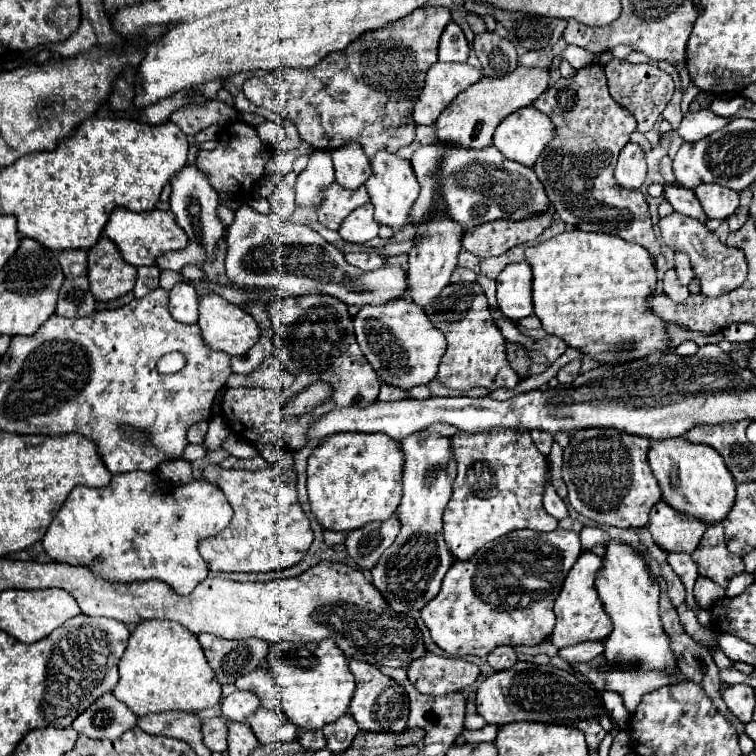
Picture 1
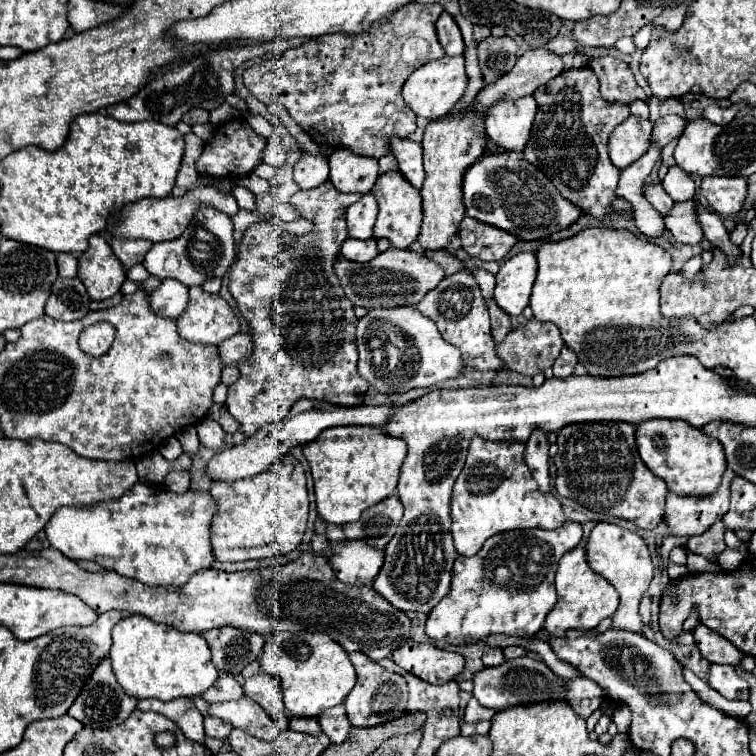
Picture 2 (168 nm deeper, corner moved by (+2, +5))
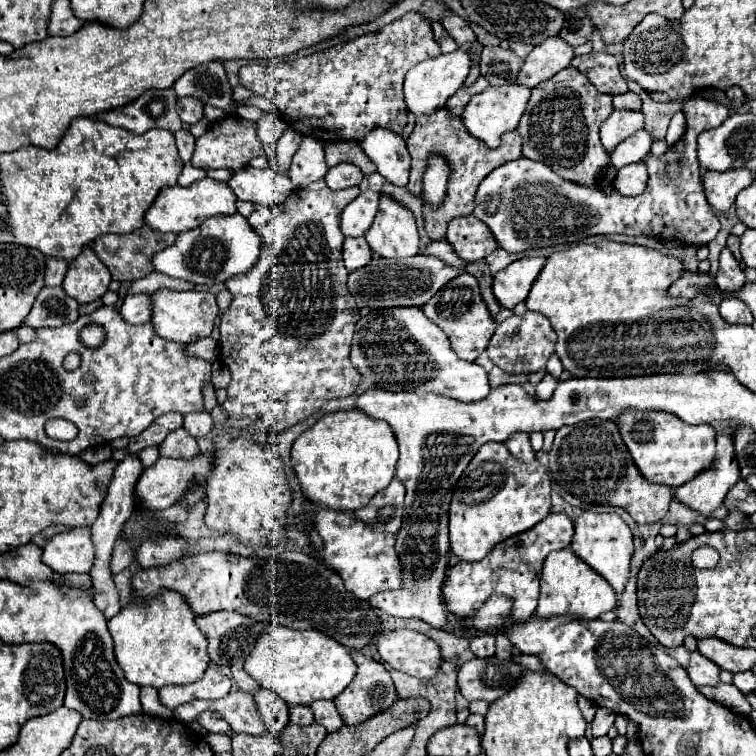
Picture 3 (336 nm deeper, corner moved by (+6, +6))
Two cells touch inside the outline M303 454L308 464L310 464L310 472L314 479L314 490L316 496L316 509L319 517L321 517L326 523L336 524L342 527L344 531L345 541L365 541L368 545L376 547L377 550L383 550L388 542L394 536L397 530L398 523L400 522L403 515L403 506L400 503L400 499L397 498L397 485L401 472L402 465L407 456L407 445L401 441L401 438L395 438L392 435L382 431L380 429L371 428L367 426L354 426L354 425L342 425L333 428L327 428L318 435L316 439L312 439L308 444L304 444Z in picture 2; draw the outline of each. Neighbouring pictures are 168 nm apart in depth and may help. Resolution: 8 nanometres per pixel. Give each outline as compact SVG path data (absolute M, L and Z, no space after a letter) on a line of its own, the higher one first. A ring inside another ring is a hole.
M342 425L327 428L316 439L304 444L303 454L310 464L310 472L314 479L315 503L319 517L326 523L342 527L343 524L359 520L366 509L379 505L397 491L401 468L407 456L407 445L401 438L395 438L380 429Z
M392 493L379 505L363 512L359 520L343 524L345 541L365 541L368 545L383 550L394 536L403 515L403 506L397 493Z

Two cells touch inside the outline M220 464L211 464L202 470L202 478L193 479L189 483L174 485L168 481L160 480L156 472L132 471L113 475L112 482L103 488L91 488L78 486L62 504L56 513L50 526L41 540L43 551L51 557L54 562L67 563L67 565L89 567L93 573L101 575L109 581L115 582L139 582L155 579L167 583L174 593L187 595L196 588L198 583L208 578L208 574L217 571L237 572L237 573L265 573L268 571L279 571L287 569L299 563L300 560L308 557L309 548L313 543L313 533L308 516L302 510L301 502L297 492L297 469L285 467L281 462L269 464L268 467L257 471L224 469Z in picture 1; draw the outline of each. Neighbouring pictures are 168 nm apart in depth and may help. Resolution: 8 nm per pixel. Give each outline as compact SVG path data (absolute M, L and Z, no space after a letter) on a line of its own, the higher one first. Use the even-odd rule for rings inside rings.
M281 462L269 464L257 471L224 469L211 464L202 470L202 478L220 488L233 509L228 527L220 533L199 543L200 554L211 572L265 573L287 569L308 557L313 543L313 533L308 516L302 510L297 492L297 469L285 467Z
M132 471L113 475L112 482L103 488L75 487L50 522L41 544L54 562L89 567L109 581L127 583L155 579L167 583L174 593L187 595L210 573L200 554L200 541L226 529L232 516L233 509L220 488L203 478L174 485L160 480L156 472Z

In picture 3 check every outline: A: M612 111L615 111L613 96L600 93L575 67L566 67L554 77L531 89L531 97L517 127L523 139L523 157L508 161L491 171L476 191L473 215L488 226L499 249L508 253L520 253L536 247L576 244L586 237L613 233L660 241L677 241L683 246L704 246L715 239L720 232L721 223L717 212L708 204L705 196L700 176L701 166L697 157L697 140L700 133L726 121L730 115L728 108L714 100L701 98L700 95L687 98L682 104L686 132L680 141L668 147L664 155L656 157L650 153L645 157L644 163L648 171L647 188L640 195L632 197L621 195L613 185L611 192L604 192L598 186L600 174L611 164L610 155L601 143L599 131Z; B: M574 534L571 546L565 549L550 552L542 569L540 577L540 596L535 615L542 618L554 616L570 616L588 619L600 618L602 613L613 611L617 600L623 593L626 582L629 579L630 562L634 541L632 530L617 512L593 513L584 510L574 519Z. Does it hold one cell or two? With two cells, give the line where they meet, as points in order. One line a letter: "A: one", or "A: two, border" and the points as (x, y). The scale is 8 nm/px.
A: two, border (523, 156), (543, 161), (556, 172), (570, 180), (581, 184), (597, 186)
B: two, border (571, 546), (571, 550), (589, 564), (612, 587), (617, 598)

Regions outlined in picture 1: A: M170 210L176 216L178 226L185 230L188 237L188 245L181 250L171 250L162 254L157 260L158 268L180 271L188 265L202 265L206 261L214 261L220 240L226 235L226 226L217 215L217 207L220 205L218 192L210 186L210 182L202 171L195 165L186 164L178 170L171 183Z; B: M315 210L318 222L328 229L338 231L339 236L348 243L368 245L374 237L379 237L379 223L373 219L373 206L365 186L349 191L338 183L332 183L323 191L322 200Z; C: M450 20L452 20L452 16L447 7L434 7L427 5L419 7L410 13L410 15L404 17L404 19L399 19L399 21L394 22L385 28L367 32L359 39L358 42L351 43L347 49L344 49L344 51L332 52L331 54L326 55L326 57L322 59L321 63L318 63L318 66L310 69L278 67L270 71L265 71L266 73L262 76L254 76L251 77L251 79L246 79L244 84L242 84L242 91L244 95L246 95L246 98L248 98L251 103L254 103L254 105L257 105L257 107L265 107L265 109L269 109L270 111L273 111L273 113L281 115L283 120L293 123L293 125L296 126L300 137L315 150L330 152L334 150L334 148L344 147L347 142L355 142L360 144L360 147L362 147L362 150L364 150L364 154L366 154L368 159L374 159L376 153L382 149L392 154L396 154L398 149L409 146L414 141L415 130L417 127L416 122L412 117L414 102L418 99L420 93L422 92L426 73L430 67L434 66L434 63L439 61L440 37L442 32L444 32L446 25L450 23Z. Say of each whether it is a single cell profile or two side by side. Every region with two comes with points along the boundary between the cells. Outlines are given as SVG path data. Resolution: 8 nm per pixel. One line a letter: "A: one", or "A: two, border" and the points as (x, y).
A: one
B: two, border (369, 202), (357, 206), (341, 222), (338, 231)
C: one

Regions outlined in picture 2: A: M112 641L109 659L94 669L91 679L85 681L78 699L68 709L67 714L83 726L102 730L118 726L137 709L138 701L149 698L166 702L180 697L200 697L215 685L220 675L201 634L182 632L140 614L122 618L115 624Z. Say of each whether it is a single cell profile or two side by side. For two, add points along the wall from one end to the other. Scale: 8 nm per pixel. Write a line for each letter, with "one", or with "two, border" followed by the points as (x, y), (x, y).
A: two, border (109, 659), (108, 661), (117, 683), (129, 696), (137, 701)

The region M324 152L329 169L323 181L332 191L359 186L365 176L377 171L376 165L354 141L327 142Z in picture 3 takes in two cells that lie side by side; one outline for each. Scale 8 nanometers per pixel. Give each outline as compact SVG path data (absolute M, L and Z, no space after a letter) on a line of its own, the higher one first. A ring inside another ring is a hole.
M354 141L327 142L324 152L328 168L334 167L337 163L349 162L356 164L365 176L377 171L376 165L365 156L364 151Z
M349 162L337 163L334 167L329 167L323 177L325 185L332 191L359 186L363 179L365 179L365 173L356 164Z

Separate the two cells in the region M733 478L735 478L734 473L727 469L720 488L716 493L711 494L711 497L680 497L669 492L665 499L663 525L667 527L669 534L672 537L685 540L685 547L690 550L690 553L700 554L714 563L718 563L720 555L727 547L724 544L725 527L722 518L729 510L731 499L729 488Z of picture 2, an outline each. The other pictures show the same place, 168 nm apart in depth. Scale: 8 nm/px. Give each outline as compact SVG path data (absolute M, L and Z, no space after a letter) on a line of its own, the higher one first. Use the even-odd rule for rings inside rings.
M727 469L720 488L711 497L680 497L669 492L663 514L663 525L669 534L688 541L689 538L704 534L712 524L722 521L729 510L729 488L733 478L734 473Z
M718 521L704 534L700 534L699 537L692 537L686 541L685 547L688 548L694 554L703 556L710 560L710 562L718 563L718 559L727 545L724 544L725 527L722 521Z

